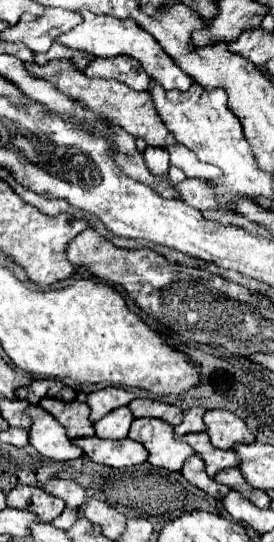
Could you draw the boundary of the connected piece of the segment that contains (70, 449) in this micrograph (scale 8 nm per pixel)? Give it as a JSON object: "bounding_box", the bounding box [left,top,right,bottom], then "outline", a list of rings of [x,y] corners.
{"bounding_box":[26,405,82,461],"outline":[[[30,405],[26,409],[28,417],[32,417],[30,427],[30,445],[44,457],[56,459],[56,461],[70,461],[82,457],[82,449],[76,447],[68,437],[64,427],[46,413],[40,405]]]}

